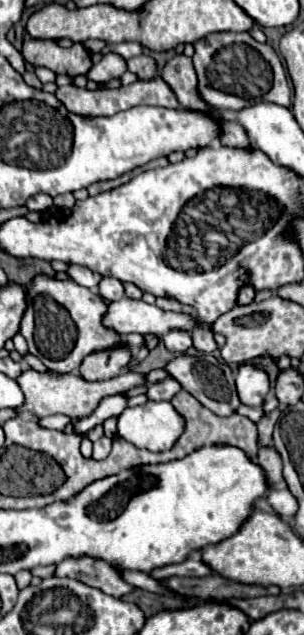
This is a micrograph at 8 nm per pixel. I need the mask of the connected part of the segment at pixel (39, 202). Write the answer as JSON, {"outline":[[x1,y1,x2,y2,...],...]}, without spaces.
{"outline":[[45,193,33,195,33,197,25,203,25,207,27,207,29,211,47,211,51,205,53,205,53,199,51,199,49,195,45,195]]}

